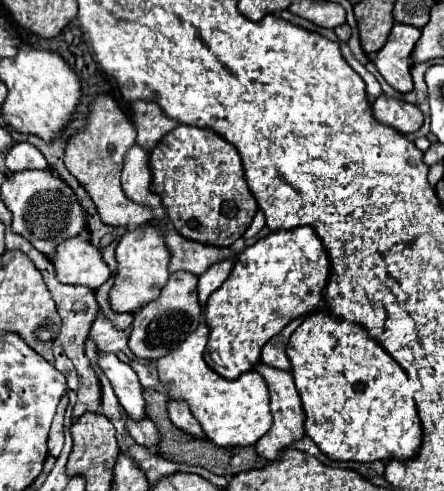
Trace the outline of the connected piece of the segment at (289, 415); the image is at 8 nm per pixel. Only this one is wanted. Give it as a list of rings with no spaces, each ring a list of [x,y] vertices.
[[[259,364],[255,368],[265,380],[267,380],[267,386],[269,386],[269,394],[271,394],[271,412],[273,412],[273,426],[271,430],[259,438],[259,442],[255,444],[257,446],[257,454],[267,458],[267,460],[279,460],[281,452],[291,446],[293,442],[301,440],[305,436],[305,414],[303,414],[303,406],[299,402],[299,392],[295,390],[295,384],[293,384],[293,376],[285,370],[271,370],[271,366],[265,366],[265,364]]]

